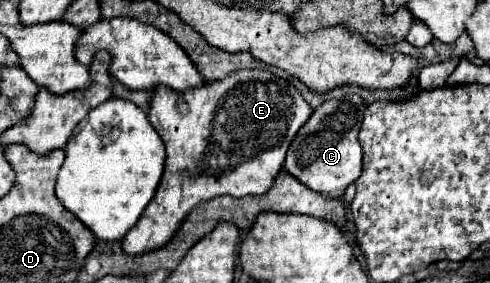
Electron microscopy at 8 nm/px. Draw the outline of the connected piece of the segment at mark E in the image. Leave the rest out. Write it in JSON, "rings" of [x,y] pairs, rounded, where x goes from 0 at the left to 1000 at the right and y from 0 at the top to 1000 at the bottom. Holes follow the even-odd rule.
{"rings":[[[488,247],[455,283],[418,290],[414,304],[390,311],[382,325],[353,325],[337,304],[324,304],[312,332],[300,410],[341,523],[337,608],[312,707],[292,742],[284,784],[255,827],[251,890],[276,905],[337,869],[357,834],[357,813],[365,813],[365,784],[373,784],[373,770],[382,770],[382,756],[418,707],[459,686],[476,700],[496,700],[508,686],[541,686],[557,657],[569,601],[578,594],[594,495],[602,488],[618,431],[627,431],[635,396],[639,389],[618,353],[614,325],[549,247]],[[361,346],[373,346],[386,367],[382,403],[365,403],[357,389]]]}

